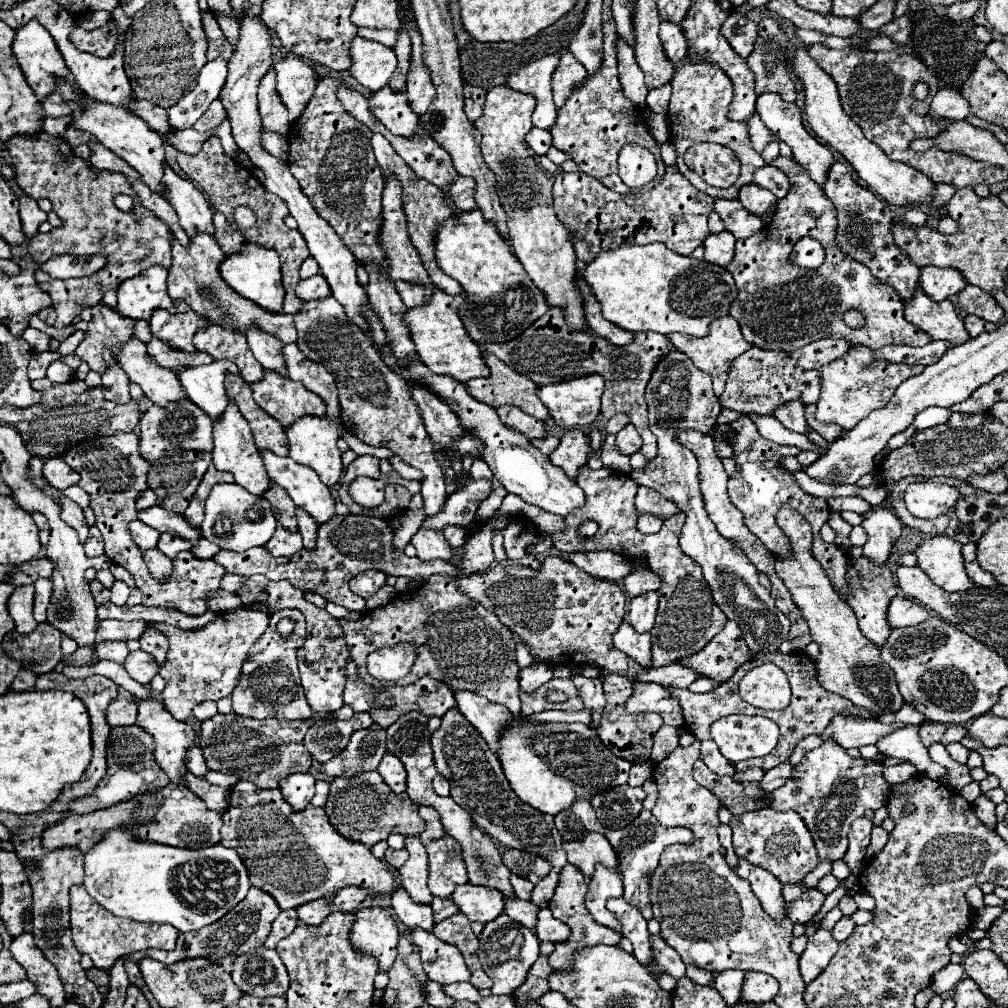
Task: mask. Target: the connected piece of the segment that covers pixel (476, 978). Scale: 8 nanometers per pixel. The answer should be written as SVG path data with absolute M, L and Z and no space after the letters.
M456 912L454 916L448 916L448 920L442 920L442 922L434 924L434 930L432 932L442 942L448 942L448 944L458 946L458 950L462 952L462 956L466 960L466 966L472 972L470 982L476 988L490 988L492 986L492 980L482 970L482 966L478 962L478 956L476 956L478 938L470 930L470 920L466 920L466 916L462 916L462 912Z

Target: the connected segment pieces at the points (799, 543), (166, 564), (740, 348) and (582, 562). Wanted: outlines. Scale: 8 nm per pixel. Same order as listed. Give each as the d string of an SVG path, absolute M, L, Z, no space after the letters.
M782 506L778 516L778 526L790 538L792 558L776 562L776 576L782 578L786 588L792 594L792 600L802 610L804 620L810 626L812 638L820 644L820 656L816 658L818 682L828 692L840 694L848 698L854 706L872 712L874 716L882 716L886 712L896 712L904 700L894 680L894 672L888 664L880 664L880 648L872 644L858 628L854 612L848 608L848 602L838 596L832 588L824 568L810 556L812 530L810 524L792 508Z
M146 550L144 562L156 580L164 580L172 574L172 560L164 556L160 550Z
M722 316L720 320L714 320L712 326L710 326L708 336L704 336L704 338L694 338L694 336L686 336L686 334L670 334L668 338L672 340L672 344L674 344L676 350L680 350L680 352L684 352L686 356L690 356L690 360L692 360L698 368L702 368L704 372L708 372L708 374L712 376L712 384L714 384L716 396L720 396L722 390L724 390L724 384L726 384L726 380L728 380L730 362L732 362L734 358L738 358L742 352L746 352L746 350L752 348L752 344L744 340L738 322L736 322L732 316Z
M576 552L570 554L570 560L590 576L610 582L622 582L632 570L630 560L618 552Z

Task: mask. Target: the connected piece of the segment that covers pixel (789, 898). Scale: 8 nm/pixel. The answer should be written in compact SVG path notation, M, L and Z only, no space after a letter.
M798 882L798 884L784 884L782 886L782 896L784 896L784 902L786 906L790 906L794 900L798 900L798 896L802 896L802 892L806 892L806 884L804 882Z

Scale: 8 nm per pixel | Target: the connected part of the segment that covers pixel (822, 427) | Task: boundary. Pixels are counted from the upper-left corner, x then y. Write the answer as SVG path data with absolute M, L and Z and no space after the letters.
M808 404L808 406L806 406L806 420L808 420L808 424L810 424L822 438L826 438L828 442L836 442L836 440L844 434L844 430L838 428L836 424L822 424L822 422L818 422L816 416L814 416L814 412L816 412L816 406L814 406L814 404Z

